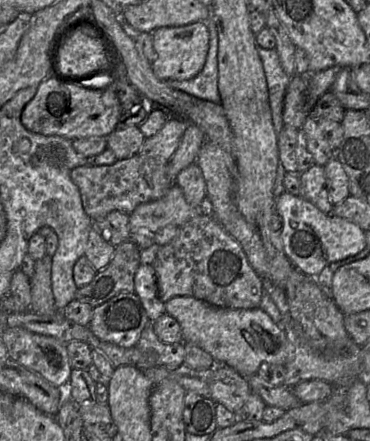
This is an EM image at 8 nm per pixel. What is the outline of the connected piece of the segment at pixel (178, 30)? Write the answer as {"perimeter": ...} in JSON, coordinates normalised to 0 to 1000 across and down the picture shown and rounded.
{"perimeter":[[[554,50],[486,61],[438,61],[411,75],[424,134],[408,143],[419,172],[438,184],[497,184],[541,166],[565,113],[565,68]]]}

